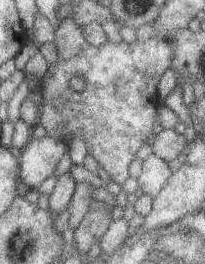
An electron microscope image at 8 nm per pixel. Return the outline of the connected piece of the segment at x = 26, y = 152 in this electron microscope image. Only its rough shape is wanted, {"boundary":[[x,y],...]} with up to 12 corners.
{"boundary":[[30,137],[16,152],[18,180],[36,189],[53,174],[67,144]]}

